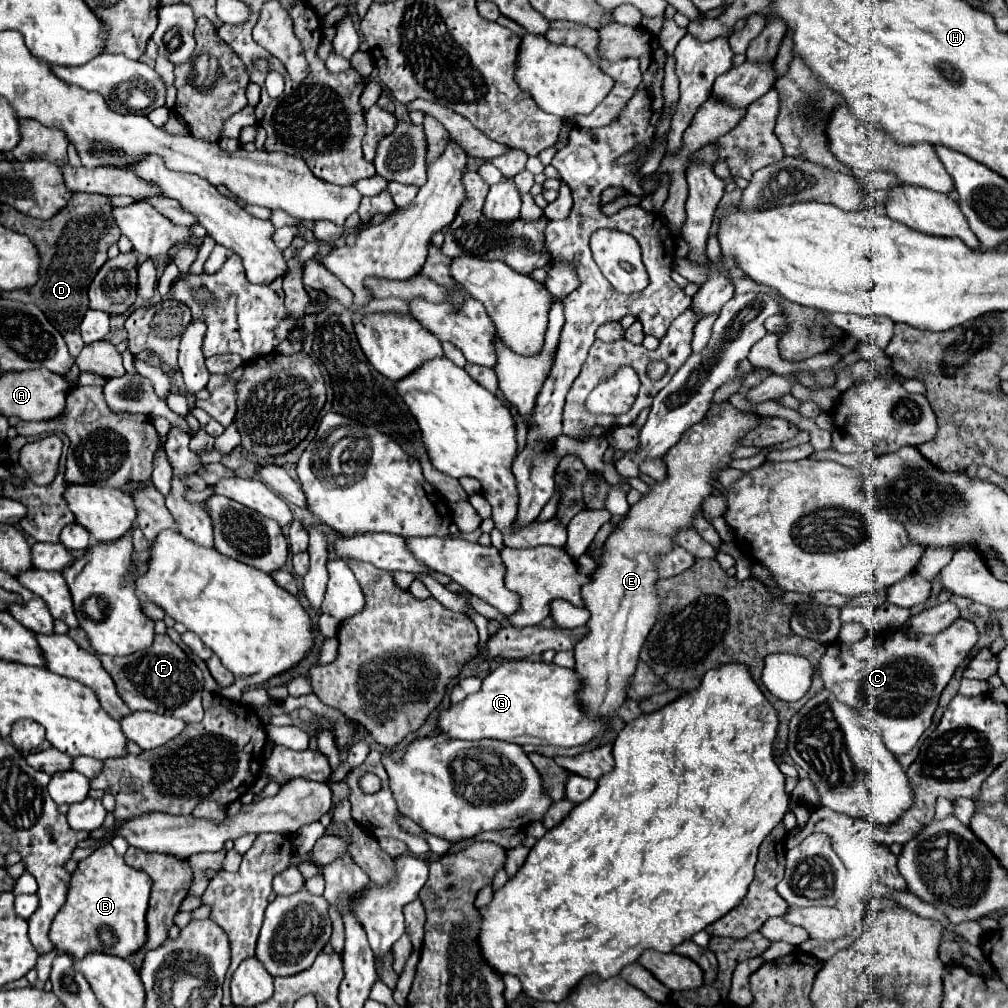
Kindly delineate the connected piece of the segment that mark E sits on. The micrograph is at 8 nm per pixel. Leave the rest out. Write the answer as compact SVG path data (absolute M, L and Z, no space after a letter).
M730 402L712 404L706 420L686 432L664 456L668 478L652 484L650 494L642 496L640 502L630 508L616 532L606 540L592 582L582 588L582 598L592 614L586 624L590 636L580 640L574 648L576 672L584 680L578 696L584 708L594 716L610 718L626 698L626 686L630 676L634 676L642 640L648 636L658 614L658 600L654 600L654 584L658 582L654 568L656 556L674 546L676 530L692 528L692 518L702 508L702 500L712 494L710 478L718 480L720 470L728 468L732 460L730 454L740 444L740 436L754 428L760 418L758 414L736 410Z

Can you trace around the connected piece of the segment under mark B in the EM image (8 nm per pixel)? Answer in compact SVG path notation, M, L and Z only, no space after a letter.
M104 844L86 860L82 860L72 874L68 900L60 908L50 928L50 940L54 946L76 960L92 952L108 956L130 958L146 944L146 910L150 898L150 876L146 872L130 868L122 856L118 856L112 844Z

